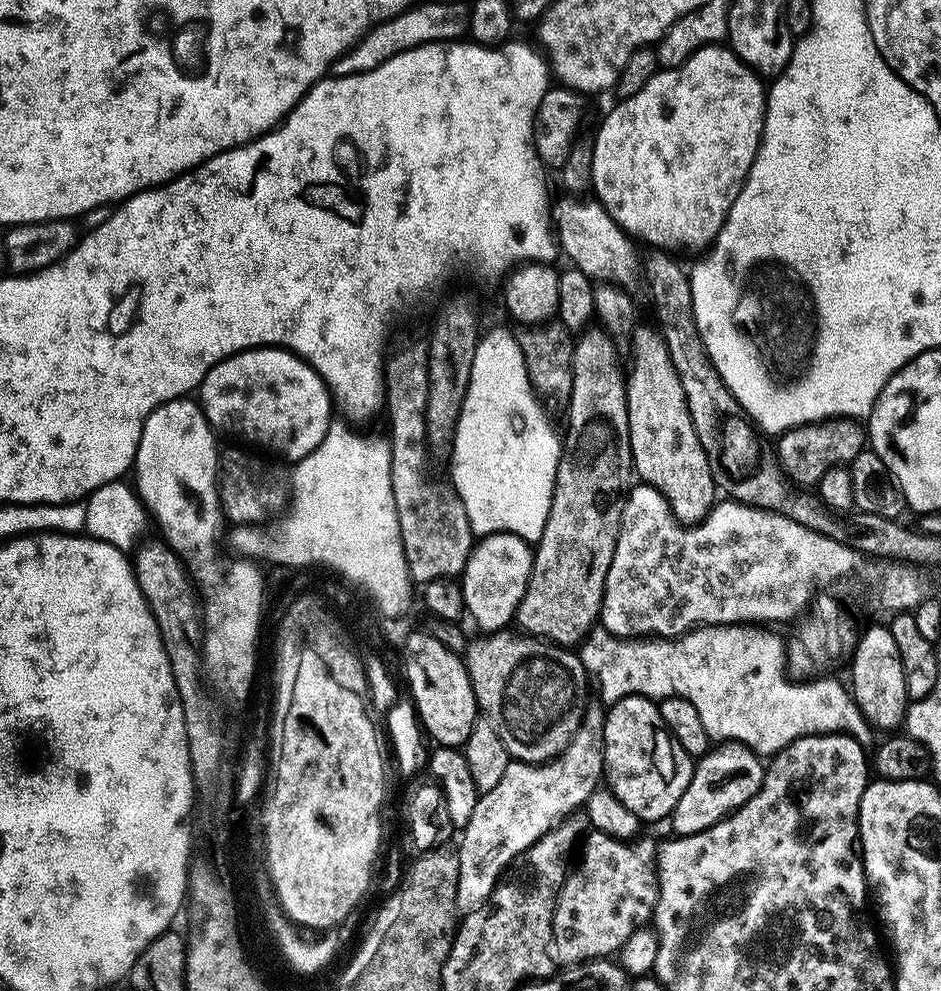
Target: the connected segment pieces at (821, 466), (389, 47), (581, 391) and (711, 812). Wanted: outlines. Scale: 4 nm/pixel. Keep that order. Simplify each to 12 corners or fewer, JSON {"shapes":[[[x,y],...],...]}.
{"shapes":[[[856,418],[791,428],[774,444],[792,484],[816,486],[828,468],[865,451]],[[414,4],[377,24],[332,64],[336,77],[374,69],[422,45],[461,39],[469,7]],[[592,326],[572,345],[567,431],[628,431],[618,349]],[[720,742],[695,761],[670,817],[698,834],[750,802],[761,757]]]}

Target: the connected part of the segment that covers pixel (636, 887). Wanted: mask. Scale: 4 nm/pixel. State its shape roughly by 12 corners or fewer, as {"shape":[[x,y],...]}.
{"shape":[[592,830],[552,915],[564,966],[619,953],[656,869]]}

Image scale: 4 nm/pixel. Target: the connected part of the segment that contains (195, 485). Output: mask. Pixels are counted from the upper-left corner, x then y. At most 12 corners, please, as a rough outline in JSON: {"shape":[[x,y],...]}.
{"shape":[[144,419],[135,491],[202,601],[202,668],[250,696],[264,576],[220,553],[217,433]]}

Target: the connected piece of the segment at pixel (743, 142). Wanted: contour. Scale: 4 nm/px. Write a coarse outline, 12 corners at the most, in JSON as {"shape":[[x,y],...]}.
{"shape":[[708,44],[620,100],[595,199],[633,241],[711,248],[766,84]]}

